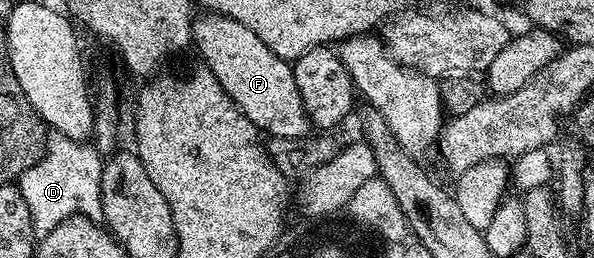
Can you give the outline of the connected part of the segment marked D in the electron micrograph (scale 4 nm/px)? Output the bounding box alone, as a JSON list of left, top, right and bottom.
[18,132,105,234]

